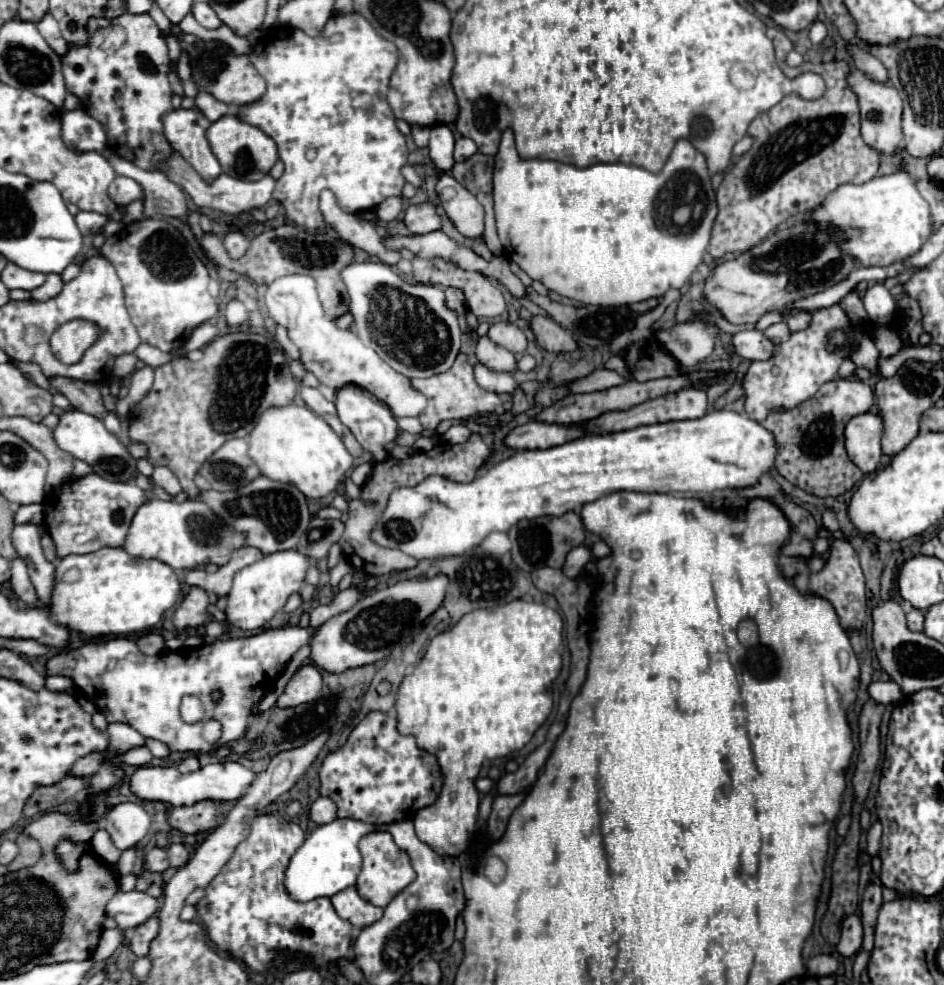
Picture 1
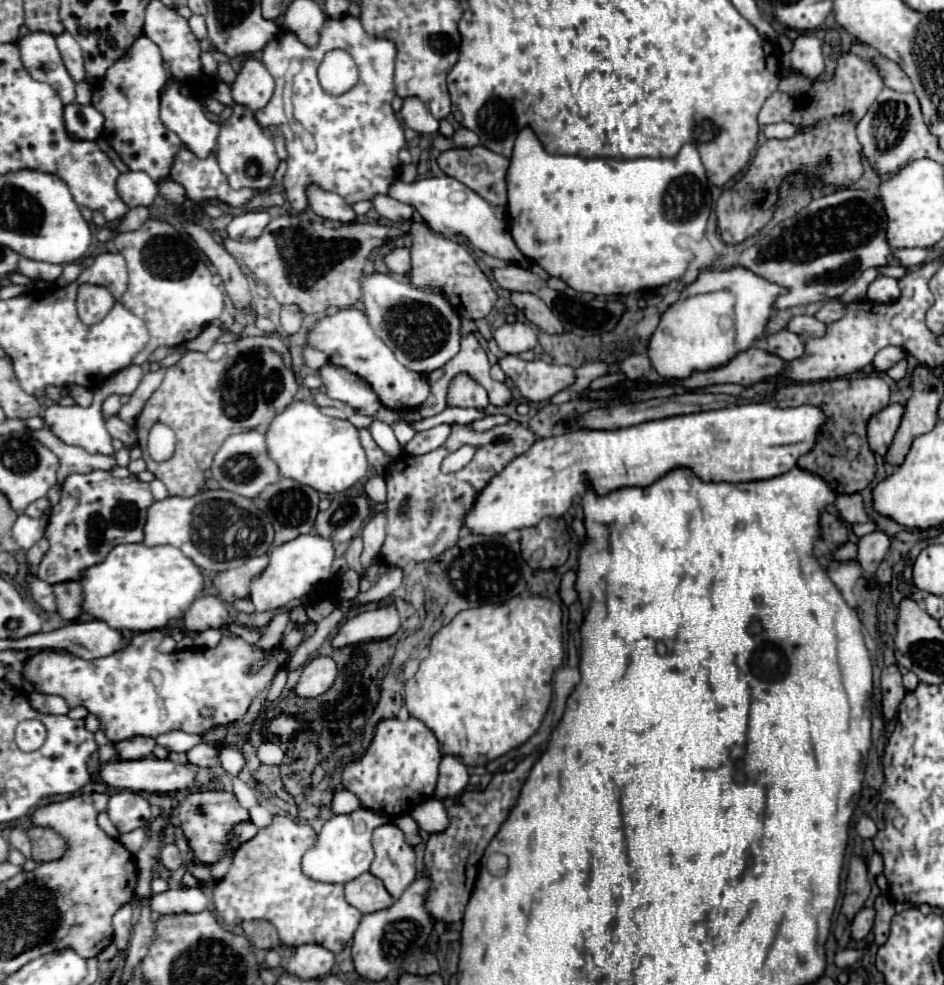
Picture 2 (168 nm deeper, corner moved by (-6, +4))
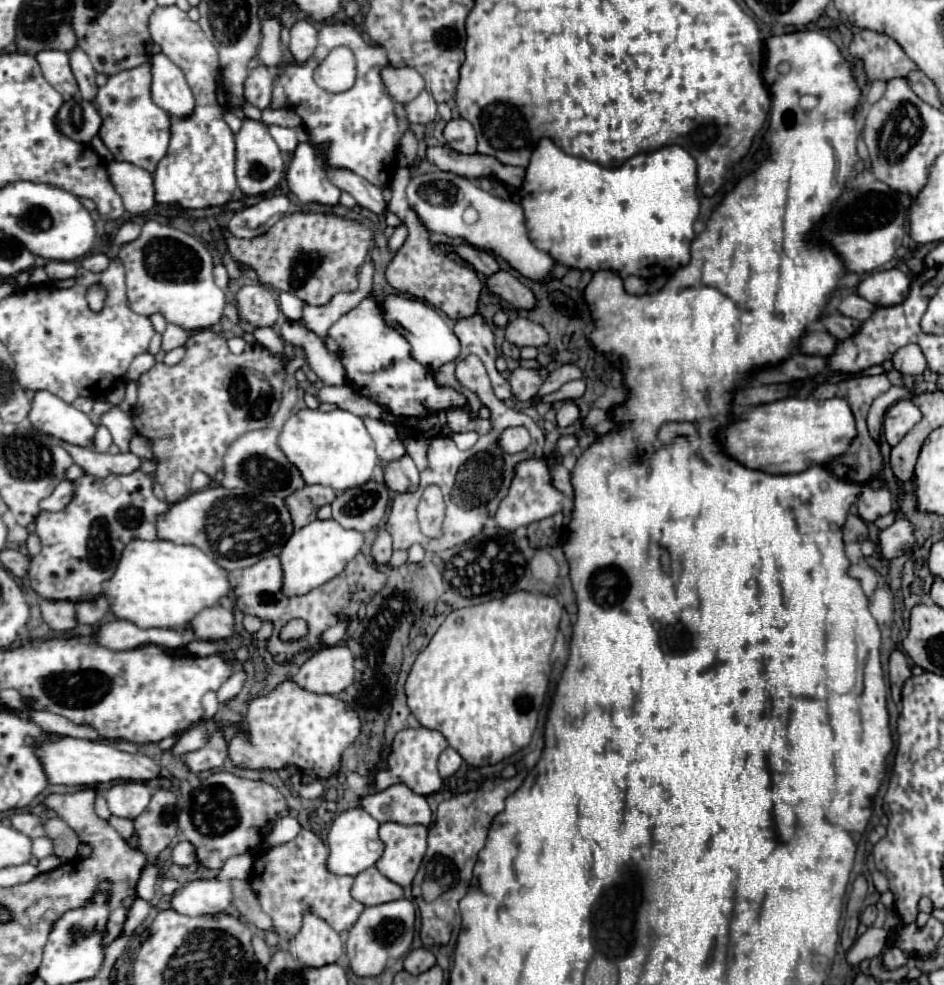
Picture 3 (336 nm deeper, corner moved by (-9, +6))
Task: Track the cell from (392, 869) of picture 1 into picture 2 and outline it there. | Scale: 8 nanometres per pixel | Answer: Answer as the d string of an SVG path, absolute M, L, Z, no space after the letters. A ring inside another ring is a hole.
M394 824L378 826L372 834L372 846L376 856L370 874L380 878L388 894L398 900L416 878L416 852L404 842L402 830Z

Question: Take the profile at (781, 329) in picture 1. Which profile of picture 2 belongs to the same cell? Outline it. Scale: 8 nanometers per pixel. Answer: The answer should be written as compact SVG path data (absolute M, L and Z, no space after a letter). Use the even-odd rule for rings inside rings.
M792 316L786 330L802 338L816 338L826 332L826 324L818 322L814 316Z

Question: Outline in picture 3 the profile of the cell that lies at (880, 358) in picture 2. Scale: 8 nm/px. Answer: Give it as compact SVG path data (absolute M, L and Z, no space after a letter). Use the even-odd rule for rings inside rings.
M909 344L909 346L895 352L893 366L895 366L895 370L899 370L905 376L919 376L927 368L927 362L925 362L919 346Z

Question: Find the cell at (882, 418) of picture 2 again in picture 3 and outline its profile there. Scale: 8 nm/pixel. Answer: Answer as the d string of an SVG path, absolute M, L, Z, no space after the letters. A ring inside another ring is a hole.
M911 400L895 402L885 412L885 420L883 420L885 440L891 446L897 446L919 420L921 420L921 410L917 410L917 406L913 406Z

